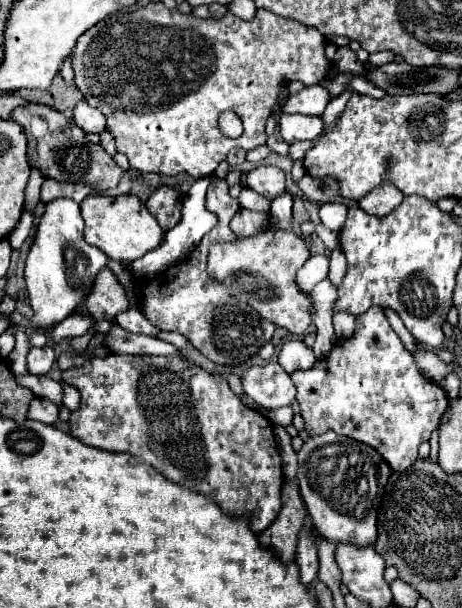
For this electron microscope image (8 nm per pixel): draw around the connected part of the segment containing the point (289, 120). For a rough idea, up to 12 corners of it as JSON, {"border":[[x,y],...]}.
{"border":[[282,114],[280,134],[292,144],[322,132],[320,116]]}

